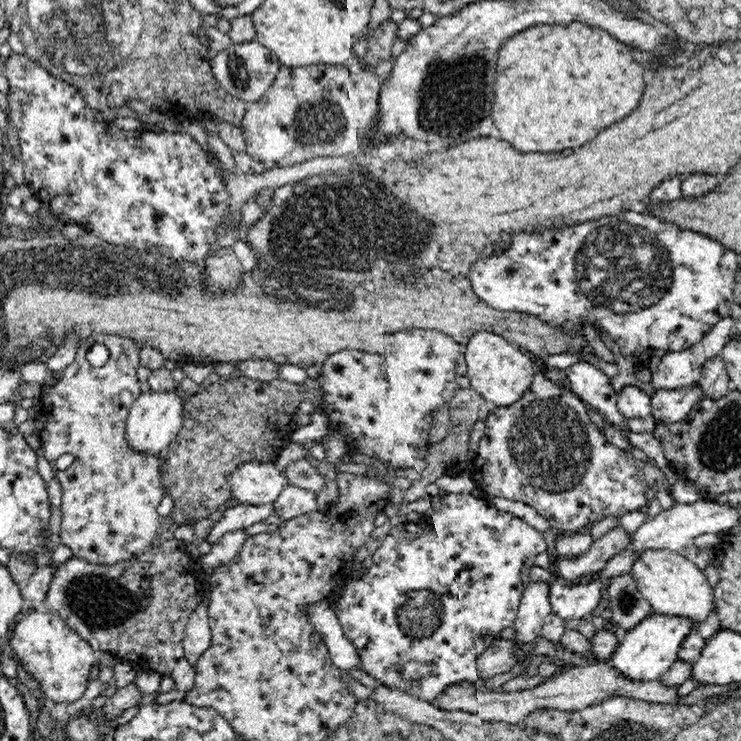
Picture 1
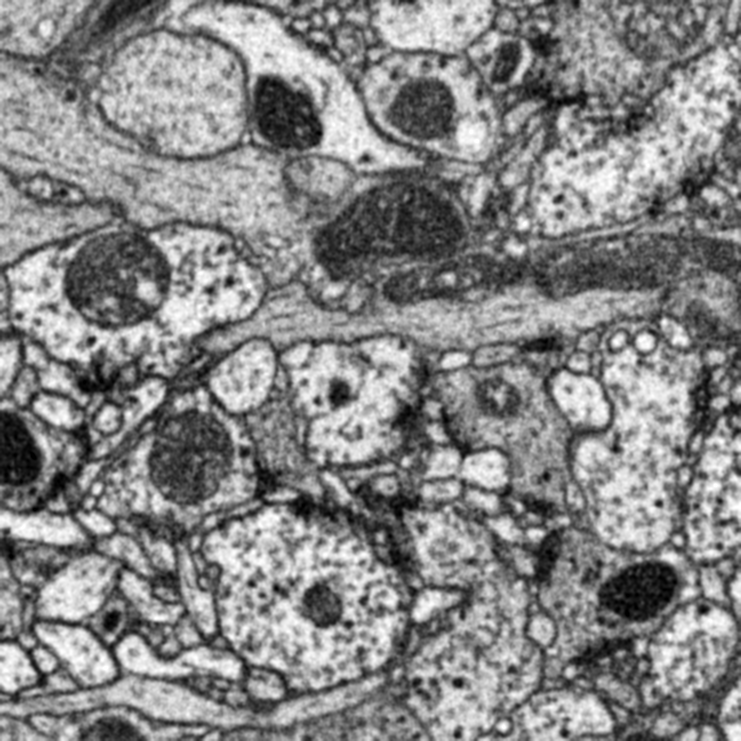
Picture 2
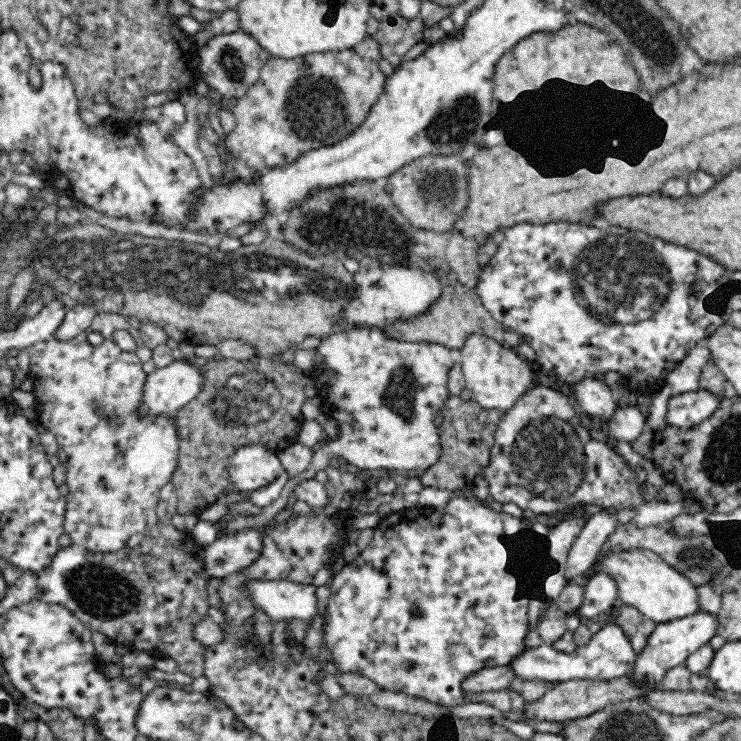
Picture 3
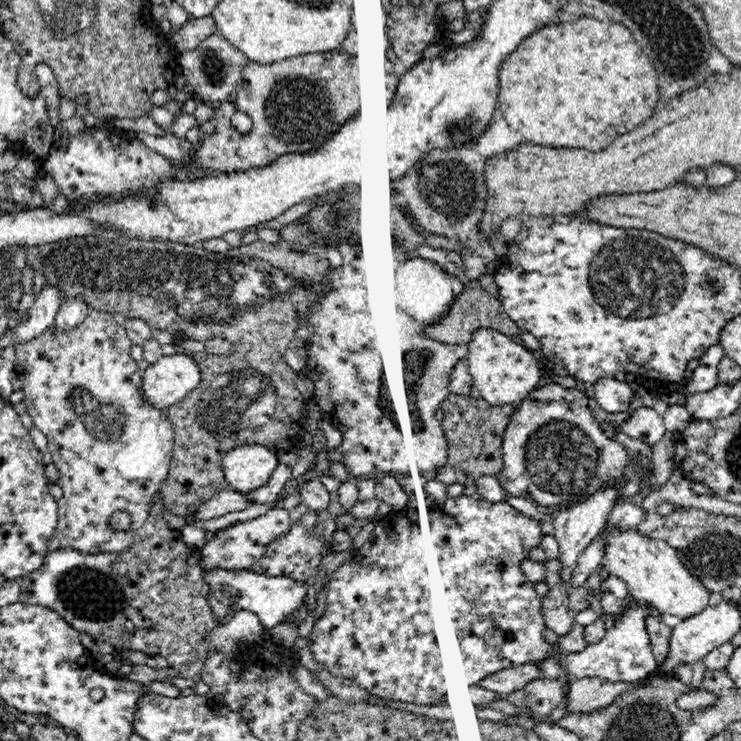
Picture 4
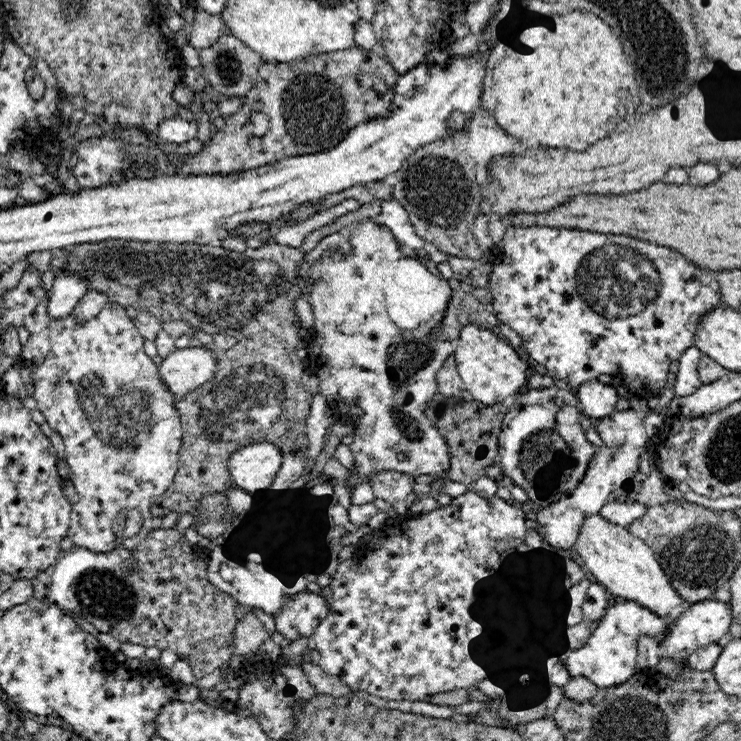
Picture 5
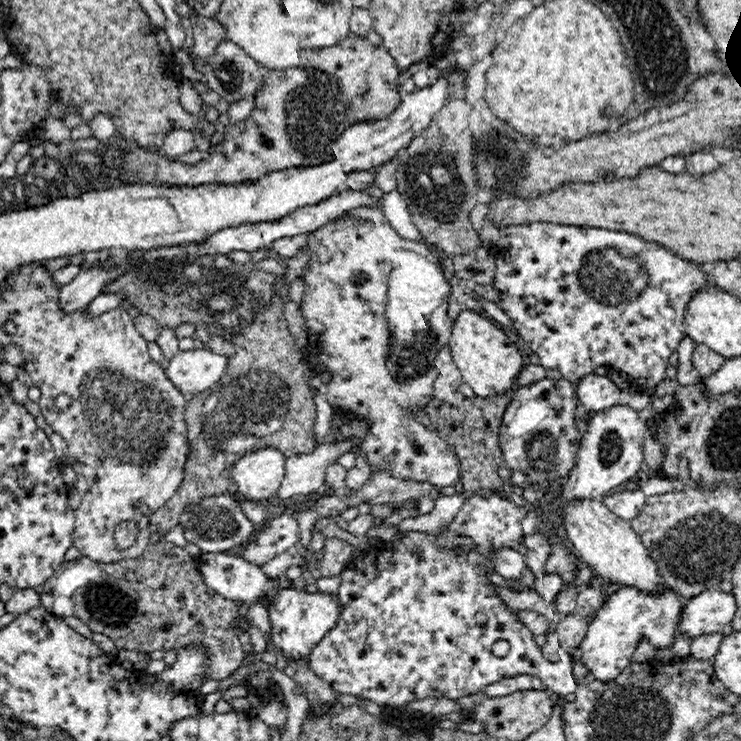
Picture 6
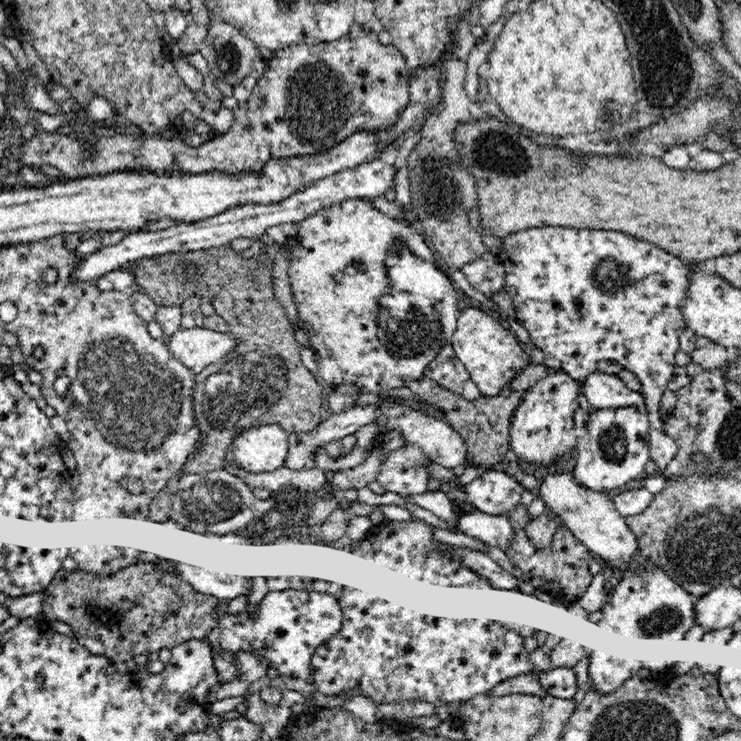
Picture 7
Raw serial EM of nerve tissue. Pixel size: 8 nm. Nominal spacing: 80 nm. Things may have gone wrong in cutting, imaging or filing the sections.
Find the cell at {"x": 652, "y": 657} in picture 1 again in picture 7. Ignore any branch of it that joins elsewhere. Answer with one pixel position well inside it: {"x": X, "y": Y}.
{"x": 722, "y": 608}

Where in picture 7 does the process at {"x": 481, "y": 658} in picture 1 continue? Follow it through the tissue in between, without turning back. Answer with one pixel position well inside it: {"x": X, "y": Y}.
{"x": 650, "y": 611}

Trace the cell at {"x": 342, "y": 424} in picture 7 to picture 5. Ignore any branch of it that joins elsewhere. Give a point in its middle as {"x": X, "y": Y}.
{"x": 294, "y": 465}

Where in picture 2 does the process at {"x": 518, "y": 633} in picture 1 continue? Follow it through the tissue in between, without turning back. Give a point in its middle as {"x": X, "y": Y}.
{"x": 200, "y": 604}

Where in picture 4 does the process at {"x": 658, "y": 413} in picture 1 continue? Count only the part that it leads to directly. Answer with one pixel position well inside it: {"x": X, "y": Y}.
{"x": 725, "y": 399}

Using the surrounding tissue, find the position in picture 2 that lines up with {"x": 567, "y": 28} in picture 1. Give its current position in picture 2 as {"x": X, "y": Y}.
{"x": 171, "y": 39}

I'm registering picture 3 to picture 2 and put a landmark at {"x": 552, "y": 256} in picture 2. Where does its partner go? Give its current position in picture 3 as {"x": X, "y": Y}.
{"x": 188, "y": 256}

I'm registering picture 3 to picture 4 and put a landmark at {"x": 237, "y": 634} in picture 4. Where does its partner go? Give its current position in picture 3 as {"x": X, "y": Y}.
{"x": 243, "y": 633}

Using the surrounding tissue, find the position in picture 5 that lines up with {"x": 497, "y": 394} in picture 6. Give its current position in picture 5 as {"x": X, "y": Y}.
{"x": 500, "y": 401}

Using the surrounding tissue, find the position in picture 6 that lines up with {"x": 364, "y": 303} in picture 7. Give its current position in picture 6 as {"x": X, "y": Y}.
{"x": 366, "y": 316}

